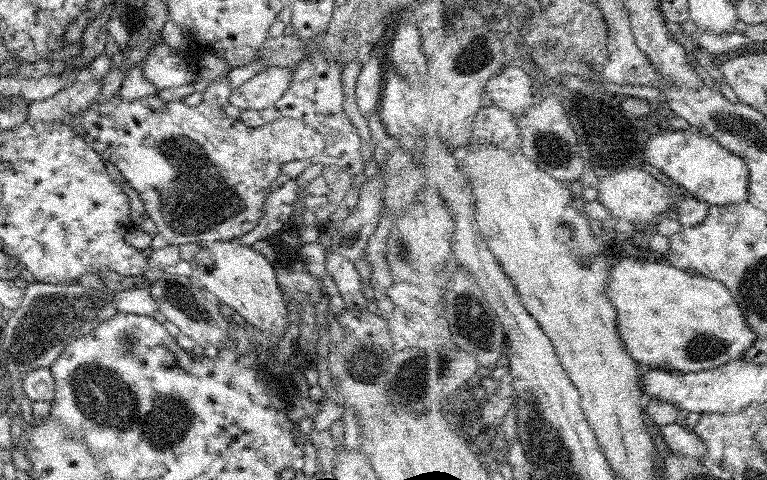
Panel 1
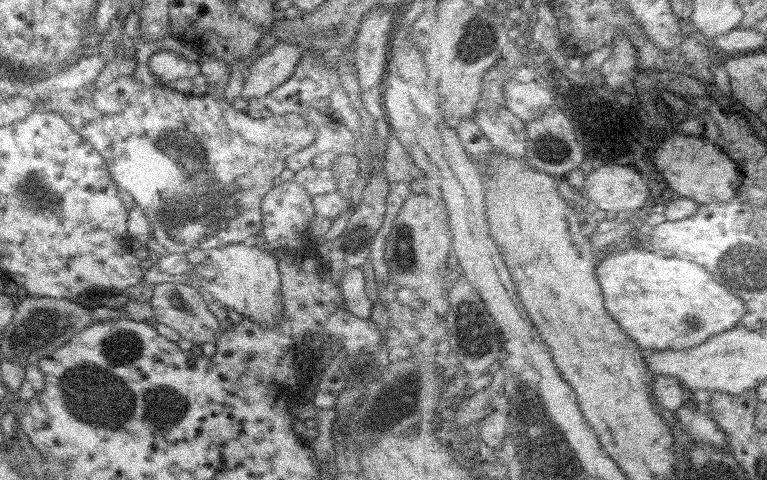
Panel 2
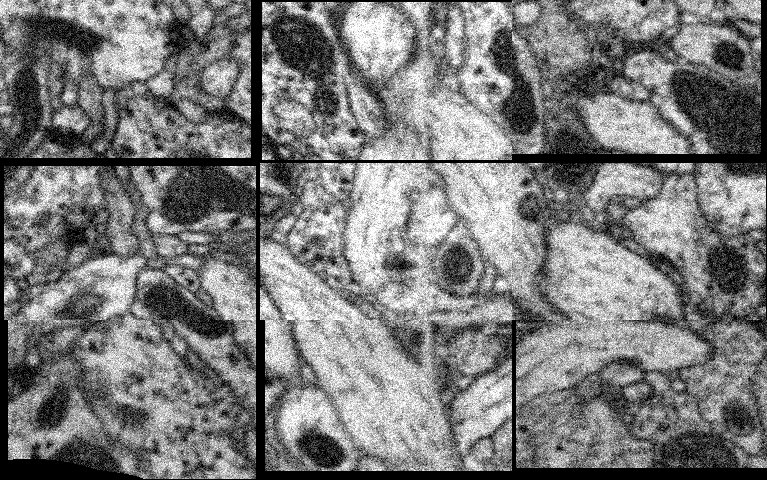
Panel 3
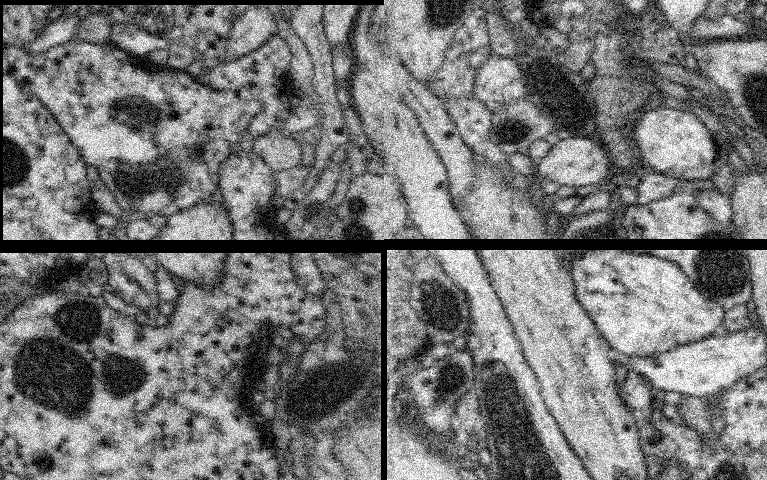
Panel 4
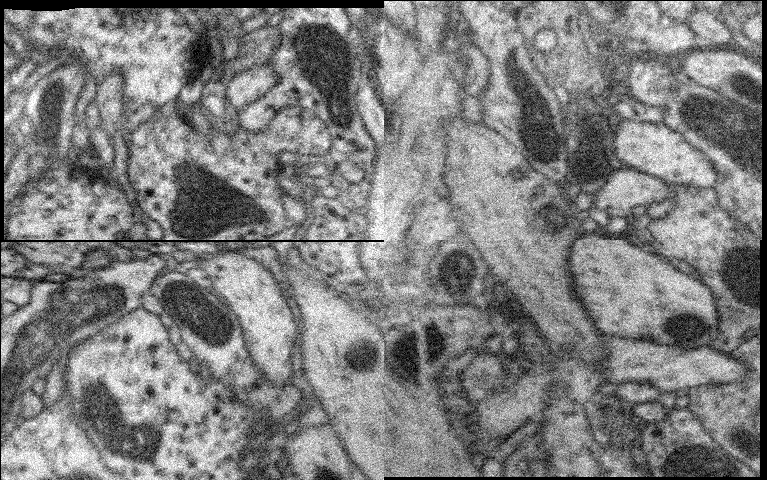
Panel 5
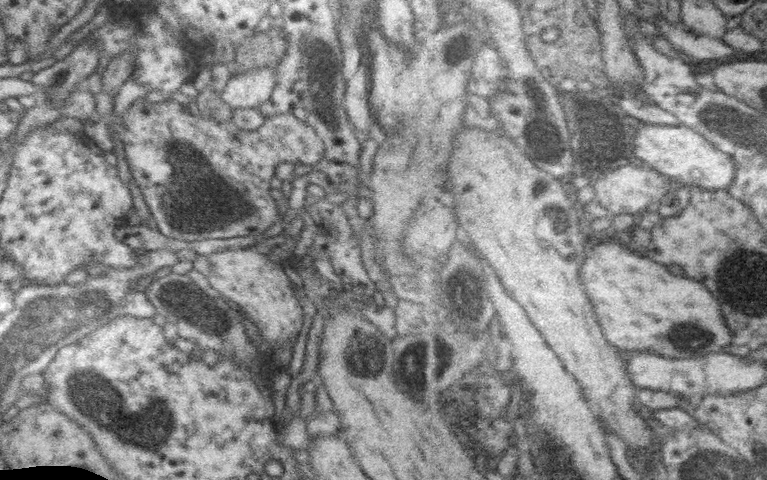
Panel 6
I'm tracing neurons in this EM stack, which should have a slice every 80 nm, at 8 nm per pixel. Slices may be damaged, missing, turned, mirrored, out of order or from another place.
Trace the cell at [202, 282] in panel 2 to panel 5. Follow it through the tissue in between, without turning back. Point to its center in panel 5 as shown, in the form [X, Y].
[269, 327]

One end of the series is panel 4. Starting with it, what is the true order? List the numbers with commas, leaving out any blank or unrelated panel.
4, 2, 1, 6, 5, 3

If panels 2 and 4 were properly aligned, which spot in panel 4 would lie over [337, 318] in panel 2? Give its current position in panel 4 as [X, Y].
[285, 292]

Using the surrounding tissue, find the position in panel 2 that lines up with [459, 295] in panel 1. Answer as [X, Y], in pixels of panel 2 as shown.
[457, 294]

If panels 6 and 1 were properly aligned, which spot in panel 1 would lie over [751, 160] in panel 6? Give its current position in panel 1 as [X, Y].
[756, 169]

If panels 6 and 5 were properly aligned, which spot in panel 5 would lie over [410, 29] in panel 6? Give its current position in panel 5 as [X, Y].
[416, 33]

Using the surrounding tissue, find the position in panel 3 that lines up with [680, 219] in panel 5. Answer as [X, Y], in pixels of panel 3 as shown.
[663, 210]

